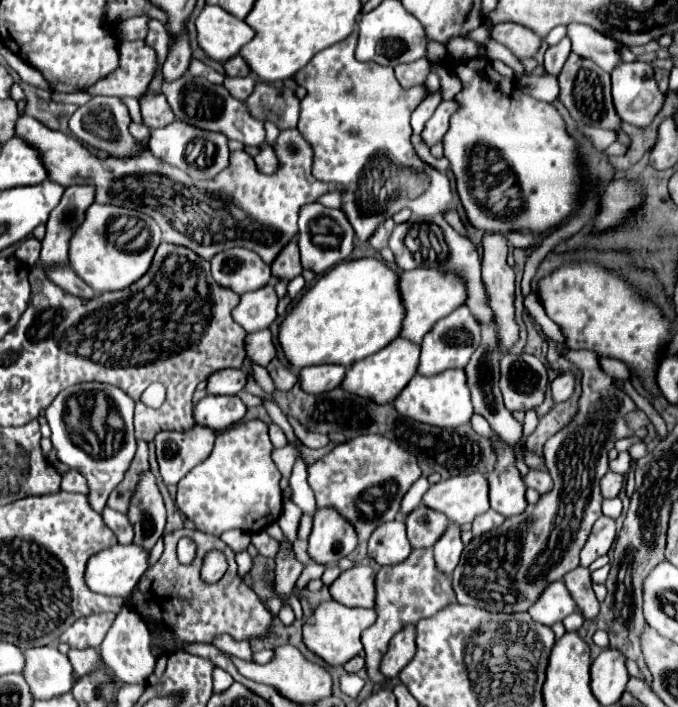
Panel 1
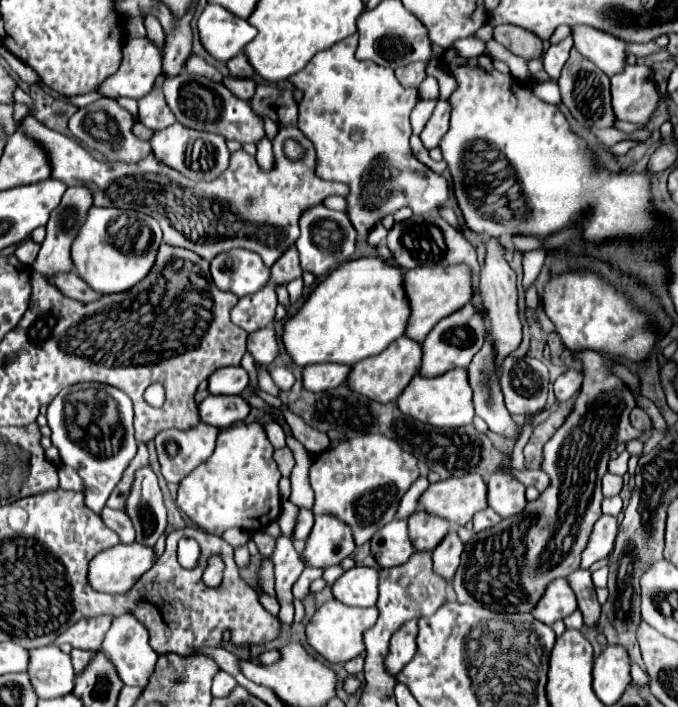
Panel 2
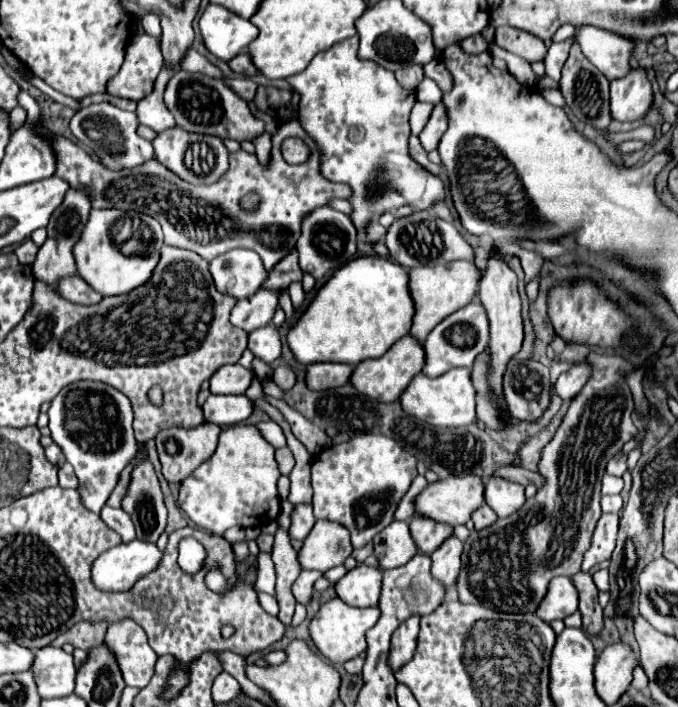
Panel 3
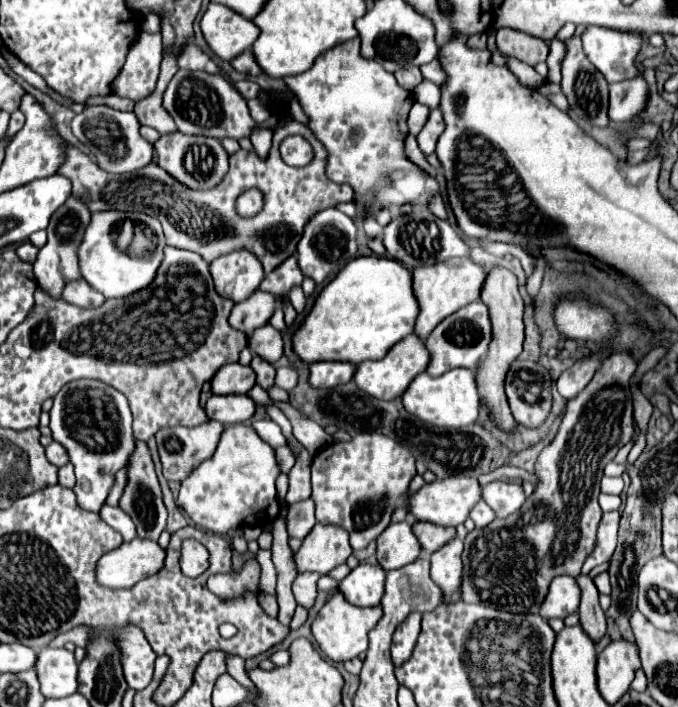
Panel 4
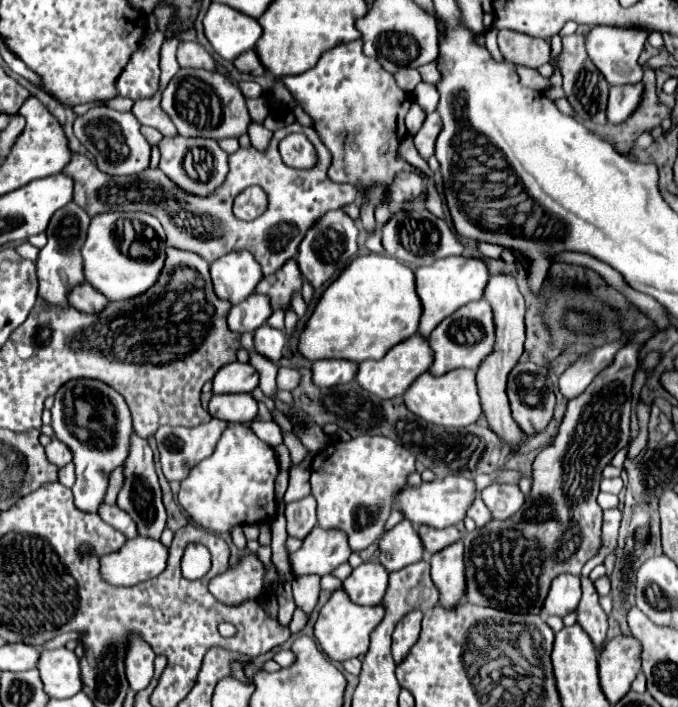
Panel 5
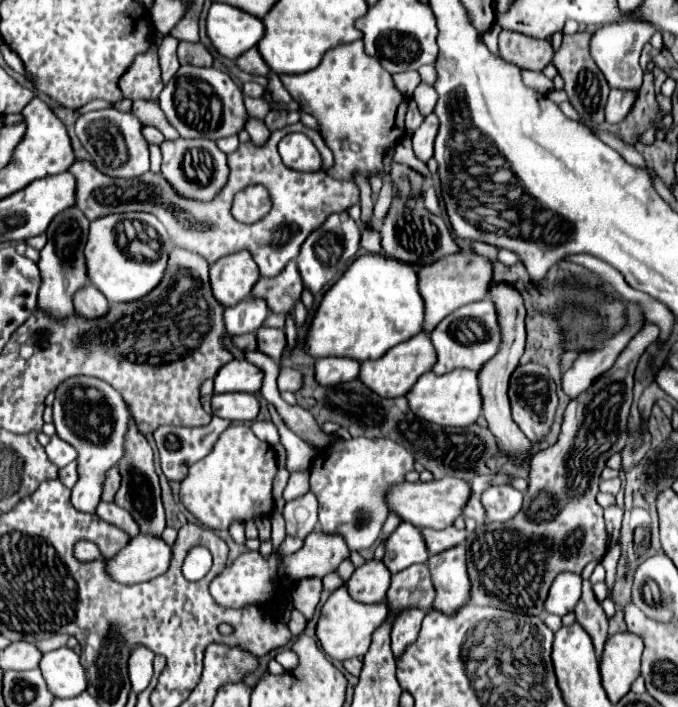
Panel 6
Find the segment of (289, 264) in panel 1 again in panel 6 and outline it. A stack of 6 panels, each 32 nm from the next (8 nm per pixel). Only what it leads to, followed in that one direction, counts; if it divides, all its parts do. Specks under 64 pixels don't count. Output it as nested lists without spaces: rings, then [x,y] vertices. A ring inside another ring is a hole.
[[[294,262],[288,264],[280,276],[260,278],[252,288],[254,298],[266,300],[270,312],[284,316],[294,312],[294,306],[300,302],[300,294],[302,294],[302,280]]]

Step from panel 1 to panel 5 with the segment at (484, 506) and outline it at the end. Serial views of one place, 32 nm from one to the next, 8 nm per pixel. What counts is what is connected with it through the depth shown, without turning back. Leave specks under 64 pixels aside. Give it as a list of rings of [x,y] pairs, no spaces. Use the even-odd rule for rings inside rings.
[[[446,476],[442,480],[422,482],[420,486],[406,484],[402,490],[398,490],[398,494],[394,498],[394,506],[414,526],[448,528],[448,526],[454,526],[456,522],[464,520],[468,504],[472,504],[474,496],[476,496],[476,488],[474,488],[472,480],[466,480],[466,478],[460,478],[460,476]]]

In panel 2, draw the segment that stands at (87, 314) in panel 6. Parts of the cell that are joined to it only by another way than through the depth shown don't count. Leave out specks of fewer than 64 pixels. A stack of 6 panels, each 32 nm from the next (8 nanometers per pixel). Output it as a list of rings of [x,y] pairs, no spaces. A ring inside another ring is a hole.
[[[64,274],[64,276],[56,276],[54,280],[56,288],[72,298],[72,300],[78,300],[82,304],[88,304],[88,302],[96,302],[100,298],[98,292],[94,292],[92,288],[88,288],[88,284],[84,284],[84,280],[80,280],[80,276],[76,274]]]

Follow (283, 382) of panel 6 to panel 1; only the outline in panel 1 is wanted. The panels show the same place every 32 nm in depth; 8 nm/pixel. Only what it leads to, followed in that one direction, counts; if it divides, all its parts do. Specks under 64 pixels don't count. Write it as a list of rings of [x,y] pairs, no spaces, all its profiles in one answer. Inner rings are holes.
[[[276,368],[276,370],[272,370],[270,372],[270,376],[272,376],[272,380],[274,380],[274,384],[276,384],[276,388],[278,390],[284,390],[284,392],[288,392],[294,384],[296,384],[296,376],[288,370],[288,368]]]

